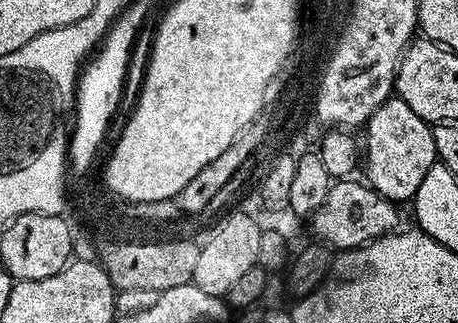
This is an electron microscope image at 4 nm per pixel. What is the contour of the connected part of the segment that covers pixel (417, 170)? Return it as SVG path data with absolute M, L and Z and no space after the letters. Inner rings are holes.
M393 96L373 112L370 120L366 123L366 131L368 135L364 138L364 174L367 185L373 190L390 201L403 204L404 201L415 199L418 192L418 184L422 184L422 180L426 177L426 172L430 172L432 166L437 165L436 149L434 148L434 136L432 135L432 126L424 122L414 114L409 104L403 99Z

